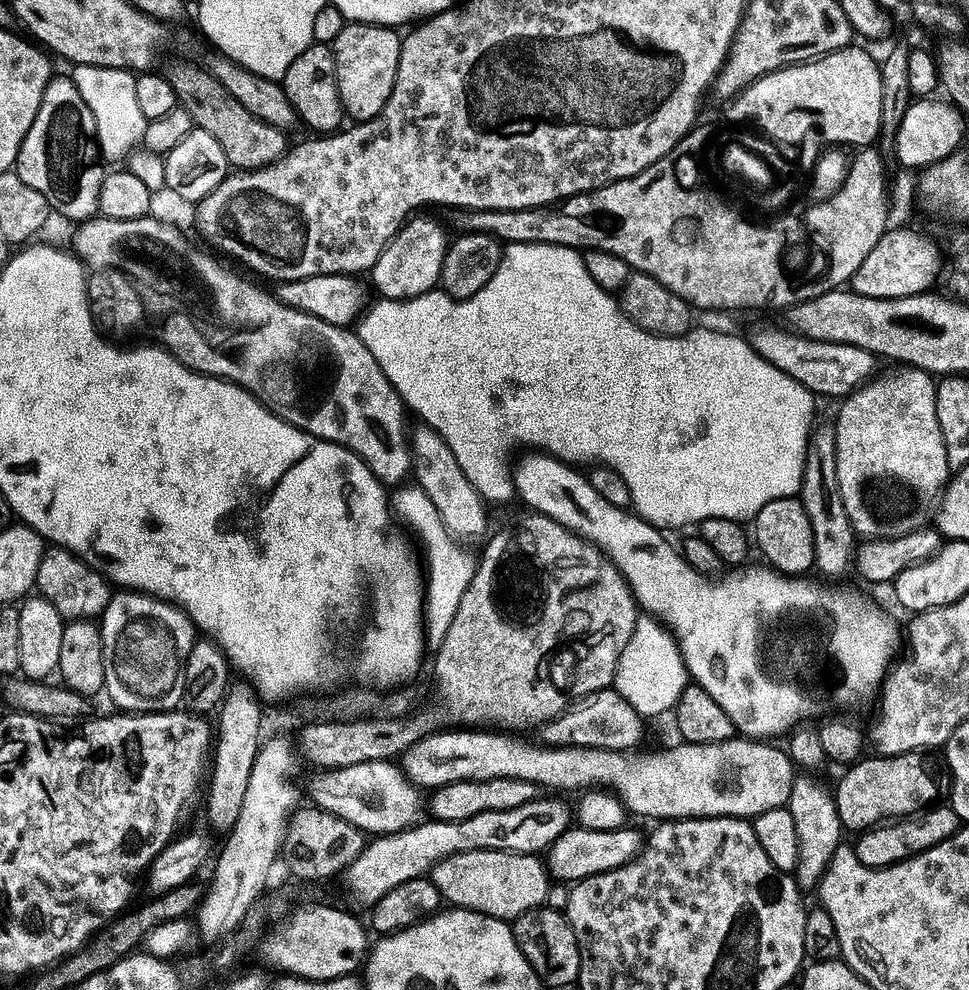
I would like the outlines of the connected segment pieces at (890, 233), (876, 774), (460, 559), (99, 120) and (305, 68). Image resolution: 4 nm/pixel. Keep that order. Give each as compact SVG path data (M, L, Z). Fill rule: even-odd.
M912 228L889 229L851 279L851 289L862 294L863 297L882 298L883 300L929 293L933 289L931 287L935 284L942 266L940 262L919 262L917 258L910 260L910 244L917 244L926 239L923 233L913 230Z
M913 754L910 756L883 756L881 758L861 759L851 765L848 772L840 780L840 785L835 785L834 795L840 821L849 833L863 834L893 818L913 816L916 812L922 812L925 808L939 805L940 800L949 795L952 778L943 759L935 760L932 754Z
M404 484L397 487L389 497L389 504L392 505L393 515L406 523L426 548L425 635L429 649L437 652L453 628L462 598L475 576L478 560L463 549L465 547L442 521L437 506L419 485Z
M76 66L73 69L72 79L78 90L82 93L82 98L85 99L86 104L90 110L94 111L95 122L98 124L97 140L100 146L101 157L105 163L111 164L121 162L125 163L144 141L147 134L147 128L150 121L142 113L142 109L138 103L136 95L137 77L126 70L108 69L104 67L92 66Z
M313 42L290 66L282 81L285 94L289 96L294 110L304 126L313 128L316 134L335 134L345 127L346 113L340 97L340 79L335 51L329 45Z

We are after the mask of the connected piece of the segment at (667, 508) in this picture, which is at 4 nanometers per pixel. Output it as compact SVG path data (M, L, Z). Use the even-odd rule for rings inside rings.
M514 244L511 245L512 260L516 263L516 268L520 272L512 272L508 276L508 280L497 279L495 283L488 284L480 293L471 297L469 300L456 300L455 297L449 295L447 291L437 290L428 292L424 296L419 296L413 300L385 300L381 299L380 304L376 304L366 315L359 321L358 334L362 338L362 342L366 342L366 350L370 350L370 354L374 354L374 358L378 358L378 366L382 366L382 370L386 374L386 378L390 378L390 382L396 388L396 393L404 400L405 405L413 413L417 412L421 416L423 423L439 434L446 442L446 446L450 446L450 450L454 450L454 458L458 458L458 466L462 466L462 474L466 474L466 478L470 478L470 482L478 490L478 494L489 505L508 504L511 500L517 499L516 486L514 483L514 472L508 468L508 459L512 456L512 451L515 448L528 448L524 450L539 450L541 453L556 457L557 460L564 461L565 464L573 466L584 466L580 464L590 464L589 466L603 466L616 471L622 478L625 479L626 485L629 486L630 494L632 495L632 505L637 516L643 519L646 523L659 530L667 530L666 528L688 528L699 526L705 520L710 518L726 518L727 520L735 520L737 522L752 522L755 521L756 515L762 510L762 506L770 506L770 502L775 500L790 500L801 495L801 488L804 482L804 468L807 466L807 454L809 437L813 433L814 421L812 415L816 412L816 404L814 396L811 392L805 389L799 382L792 380L782 370L776 369L766 362L753 350L751 343L744 342L740 348L740 340L736 336L727 336L724 332L711 332L708 328L697 327L685 333L683 336L664 337L656 336L654 333L640 329L631 318L621 308L621 301L617 299L611 292L604 292L602 286L591 277L590 270L587 269L585 257L581 255L575 248L563 248L562 246L550 246L549 244Z

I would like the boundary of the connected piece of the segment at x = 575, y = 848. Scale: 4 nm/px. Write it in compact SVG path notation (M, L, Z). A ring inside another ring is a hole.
M632 826L614 830L592 830L573 827L555 842L546 852L546 863L553 881L565 880L568 886L610 870L618 870L636 859L646 847L646 836L635 832Z

